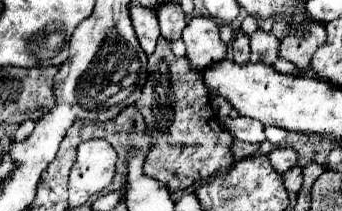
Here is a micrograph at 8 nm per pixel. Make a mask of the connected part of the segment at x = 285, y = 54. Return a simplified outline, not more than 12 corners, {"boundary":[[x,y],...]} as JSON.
{"boundary":[[312,22],[306,37],[290,29],[278,57],[304,71],[326,31]]}

